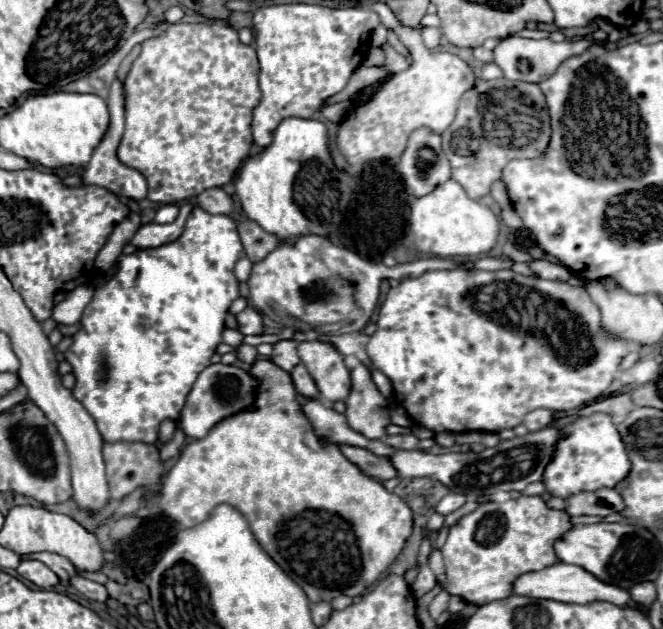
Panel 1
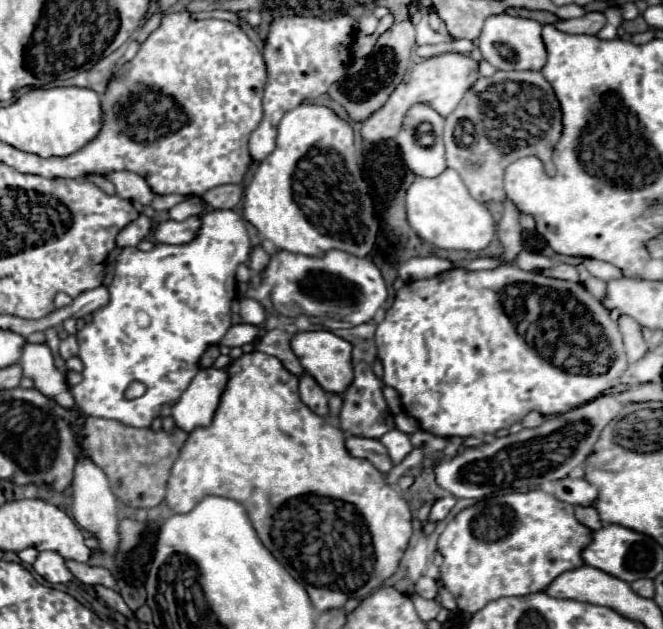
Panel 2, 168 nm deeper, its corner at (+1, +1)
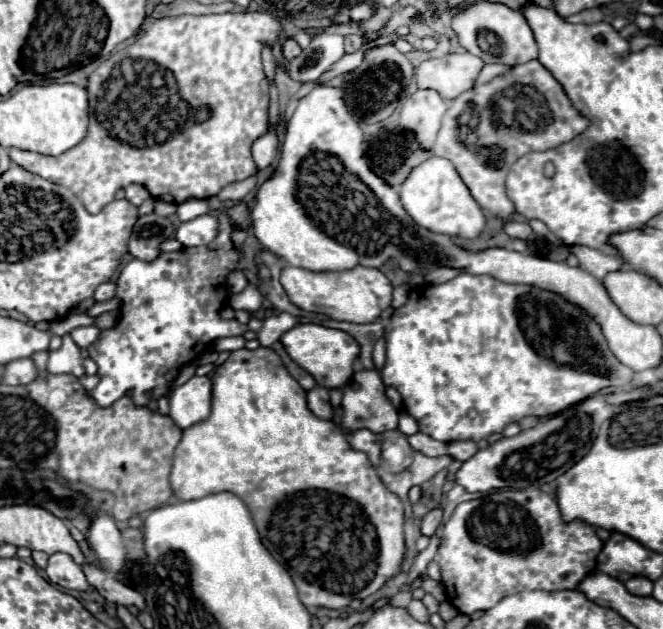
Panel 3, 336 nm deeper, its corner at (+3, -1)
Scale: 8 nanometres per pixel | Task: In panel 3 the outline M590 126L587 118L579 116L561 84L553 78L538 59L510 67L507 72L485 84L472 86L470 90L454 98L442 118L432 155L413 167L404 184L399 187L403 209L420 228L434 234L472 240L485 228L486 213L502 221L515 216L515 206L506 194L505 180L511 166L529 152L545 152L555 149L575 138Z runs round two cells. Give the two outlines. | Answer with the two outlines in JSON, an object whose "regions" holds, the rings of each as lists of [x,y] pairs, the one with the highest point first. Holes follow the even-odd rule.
{"regions":[[[[536,59],[510,67],[507,72],[490,82],[476,83],[470,90],[454,98],[442,118],[432,155],[451,161],[483,211],[506,221],[516,214],[513,202],[507,197],[505,186],[507,173],[514,162],[529,152],[555,149],[581,134],[589,126],[589,120],[579,116],[561,84]]],[[[431,155],[424,162],[413,167],[404,184],[399,187],[403,209],[420,228],[434,234],[472,240],[485,228],[486,213],[477,204],[465,186],[455,165],[451,161]]]]}

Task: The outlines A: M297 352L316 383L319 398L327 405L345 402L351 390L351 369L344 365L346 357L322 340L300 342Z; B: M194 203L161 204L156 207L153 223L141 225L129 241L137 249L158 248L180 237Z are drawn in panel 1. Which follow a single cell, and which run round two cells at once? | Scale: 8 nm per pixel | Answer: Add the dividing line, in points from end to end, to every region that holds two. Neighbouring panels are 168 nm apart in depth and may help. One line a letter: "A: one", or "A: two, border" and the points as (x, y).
A: one
B: two, border (179, 204), (173, 221), (169, 223), (154, 222)

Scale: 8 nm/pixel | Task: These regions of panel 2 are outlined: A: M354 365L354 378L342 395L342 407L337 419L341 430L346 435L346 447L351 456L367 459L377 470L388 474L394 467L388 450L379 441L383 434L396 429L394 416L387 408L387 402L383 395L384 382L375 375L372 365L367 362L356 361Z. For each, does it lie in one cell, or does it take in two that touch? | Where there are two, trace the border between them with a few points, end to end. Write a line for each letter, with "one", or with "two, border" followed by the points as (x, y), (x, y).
A: two, border (346, 437), (354, 435), (378, 439)

